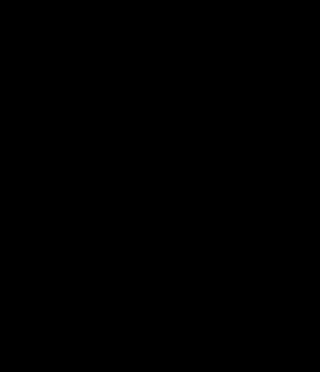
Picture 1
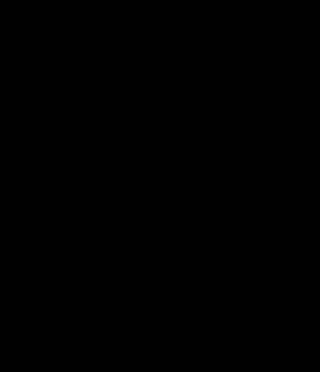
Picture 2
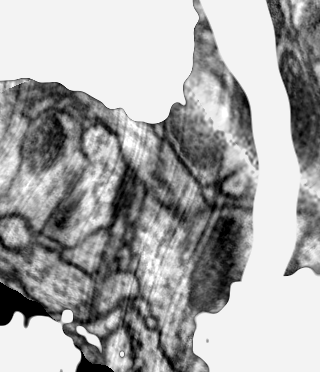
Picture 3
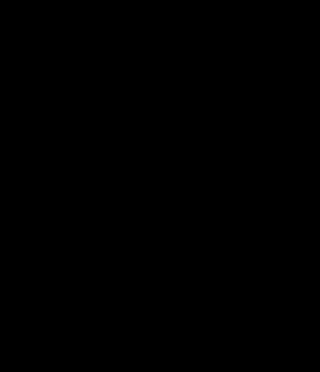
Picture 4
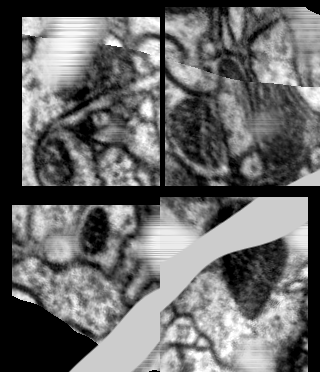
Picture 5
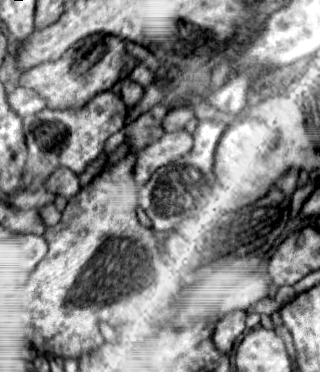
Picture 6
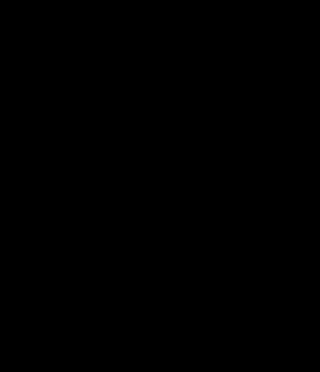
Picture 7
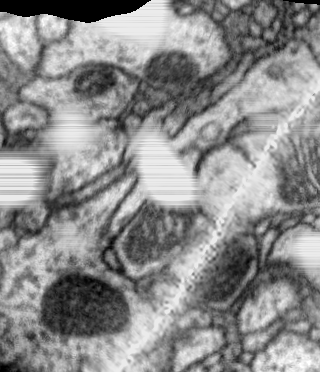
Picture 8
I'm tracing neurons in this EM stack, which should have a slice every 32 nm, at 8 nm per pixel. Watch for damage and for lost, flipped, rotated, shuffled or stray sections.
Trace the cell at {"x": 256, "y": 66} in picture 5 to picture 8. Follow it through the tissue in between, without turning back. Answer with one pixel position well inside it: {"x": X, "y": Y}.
{"x": 269, "y": 302}

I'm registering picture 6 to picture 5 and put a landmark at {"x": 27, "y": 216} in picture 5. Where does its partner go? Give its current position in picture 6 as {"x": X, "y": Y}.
{"x": 33, "y": 65}

